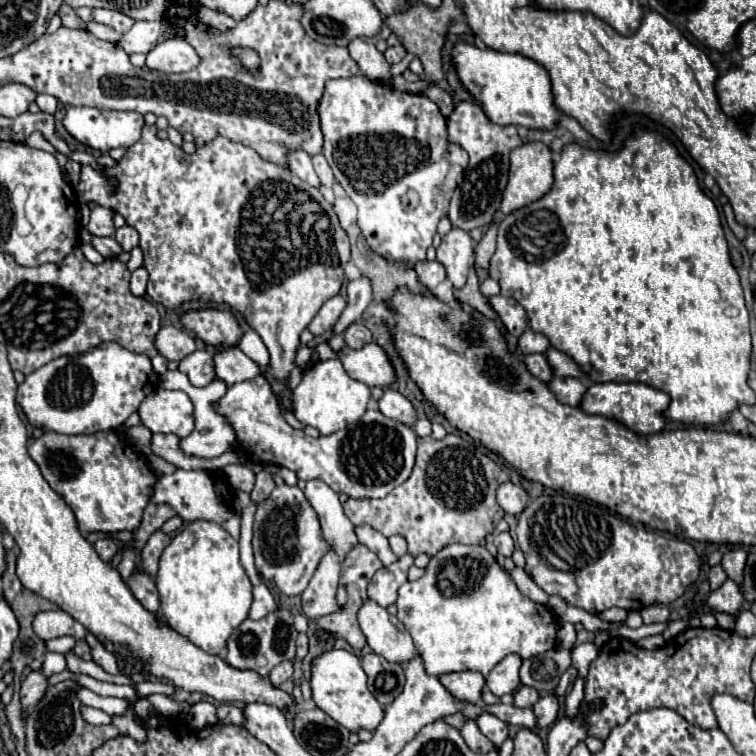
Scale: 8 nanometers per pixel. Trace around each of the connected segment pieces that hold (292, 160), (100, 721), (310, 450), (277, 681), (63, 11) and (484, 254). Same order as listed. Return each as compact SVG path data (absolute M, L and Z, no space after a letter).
M289 151L289 169L299 177L303 179L305 183L309 183L311 187L319 189L321 181L313 169L313 163L311 163L311 157L305 155L305 151Z
M83 707L81 713L83 713L83 717L85 717L89 723L93 723L93 725L107 725L107 723L111 723L111 717L109 717L105 711L101 711L101 709Z
M259 375L251 381L243 381L243 383L235 383L227 389L227 393L213 403L215 411L223 417L227 417L229 425L233 427L235 435L237 435L237 447L239 451L243 451L245 455L249 455L251 461L255 463L265 463L265 465L275 465L275 467L287 467L291 471L297 473L299 479L309 481L309 479L321 479L325 481L333 491L337 493L347 493L349 497L361 499L361 497L385 497L391 489L395 489L397 485L405 483L413 471L415 465L415 453L417 453L417 435L411 427L405 427L403 423L397 423L389 417L385 417L381 411L365 411L365 415L347 425L345 429L327 435L327 437L307 437L303 431L293 429L285 419L283 413L279 409L277 397L273 395L269 381Z
M283 661L277 667L273 667L273 671L269 673L269 679L273 681L273 685L281 685L285 681L289 681L293 677L293 661Z
M65 3L59 7L59 15L61 15L61 21L63 21L65 27L71 27L71 29L85 29L85 25L87 25L83 19L77 17L77 13L75 13L73 9L71 9L69 5L65 5Z
M491 225L475 247L475 267L481 269L489 267L489 259L495 253L495 237L497 237L497 225Z

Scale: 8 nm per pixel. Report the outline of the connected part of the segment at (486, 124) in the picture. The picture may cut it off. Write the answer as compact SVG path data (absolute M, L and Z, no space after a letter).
M459 101L453 113L447 117L449 127L449 143L459 145L469 155L469 165L463 173L463 181L459 189L455 189L451 197L449 221L453 227L471 231L475 227L487 227L493 223L495 213L499 211L503 191L507 187L509 175L509 153L511 149L523 145L515 127L503 127L489 121L481 103L477 101Z

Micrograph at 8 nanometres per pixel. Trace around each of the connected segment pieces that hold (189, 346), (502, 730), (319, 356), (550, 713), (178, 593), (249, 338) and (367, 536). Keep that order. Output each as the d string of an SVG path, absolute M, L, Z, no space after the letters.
M163 325L155 335L155 349L167 361L181 361L197 347L195 347L195 339L187 331L173 325Z
M481 713L481 715L475 719L475 723L477 723L479 731L481 731L487 739L491 739L497 747L509 737L507 723L501 721L501 719L497 719L493 713Z
M319 343L317 347L315 347L315 353L313 353L313 363L317 363L317 361L327 361L327 359L335 359L337 357L337 353L327 345L327 343Z
M551 693L551 695L545 695L541 697L535 705L535 715L537 715L537 721L539 721L539 727L549 727L555 723L557 719L557 713L559 713L559 701L557 697Z
M203 519L191 521L165 547L159 559L159 573L155 577L155 583L161 601L159 613L163 613L167 625L171 625L177 633L187 637L205 653L225 657L225 643L233 633L233 629L247 619L251 603L251 583L239 561L239 543L219 523Z
M247 327L243 339L239 341L237 347L239 347L247 357L251 357L257 365L261 365L261 367L267 367L267 365L269 365L269 351L267 351L265 343L261 341L261 337L259 337L251 327Z
M359 525L359 527L355 527L355 535L357 535L357 541L359 541L361 545L369 547L371 551L375 551L375 553L379 555L379 559L383 561L385 567L399 559L399 557L391 551L387 537L385 537L383 533L375 531L373 527L369 527L369 525Z

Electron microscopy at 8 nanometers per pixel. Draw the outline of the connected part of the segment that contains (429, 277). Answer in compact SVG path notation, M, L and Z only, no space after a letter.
M425 261L425 263L417 263L415 265L415 273L419 277L419 283L425 285L427 289L433 289L437 287L447 275L445 275L445 269L441 267L441 263L437 261Z

